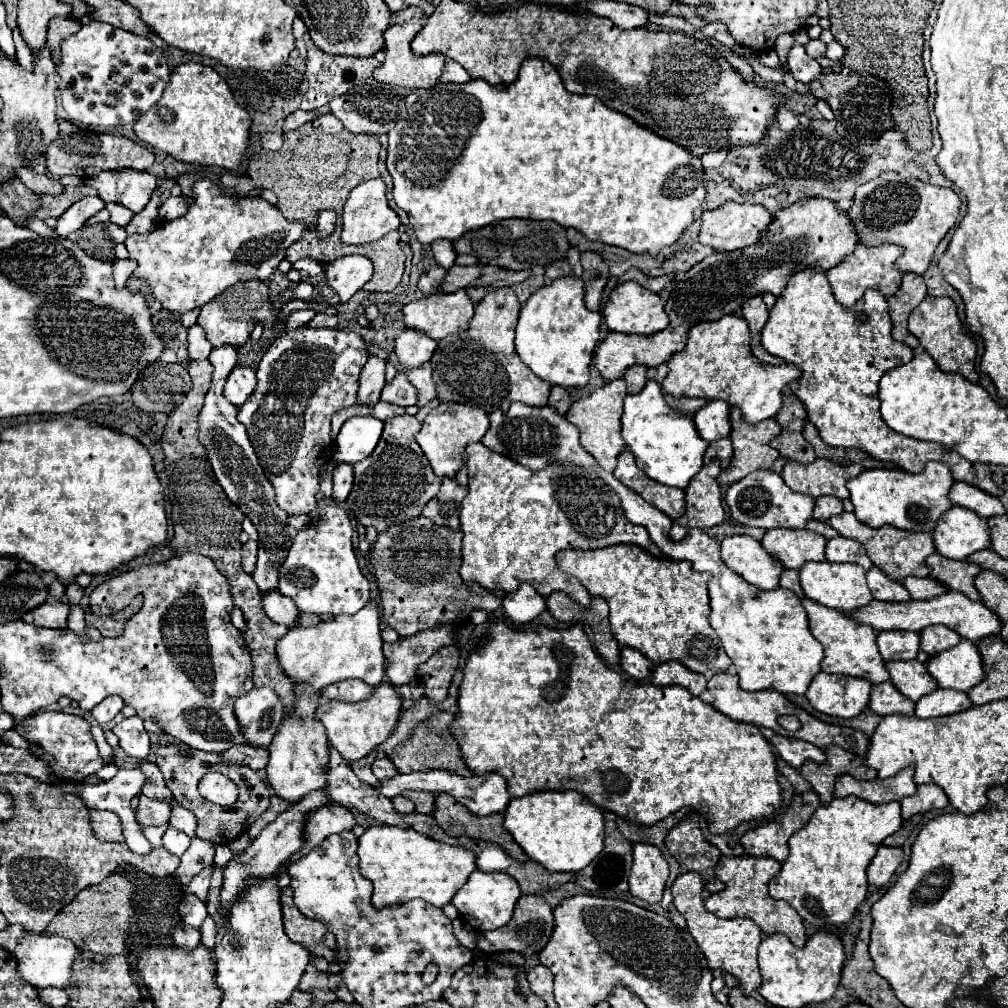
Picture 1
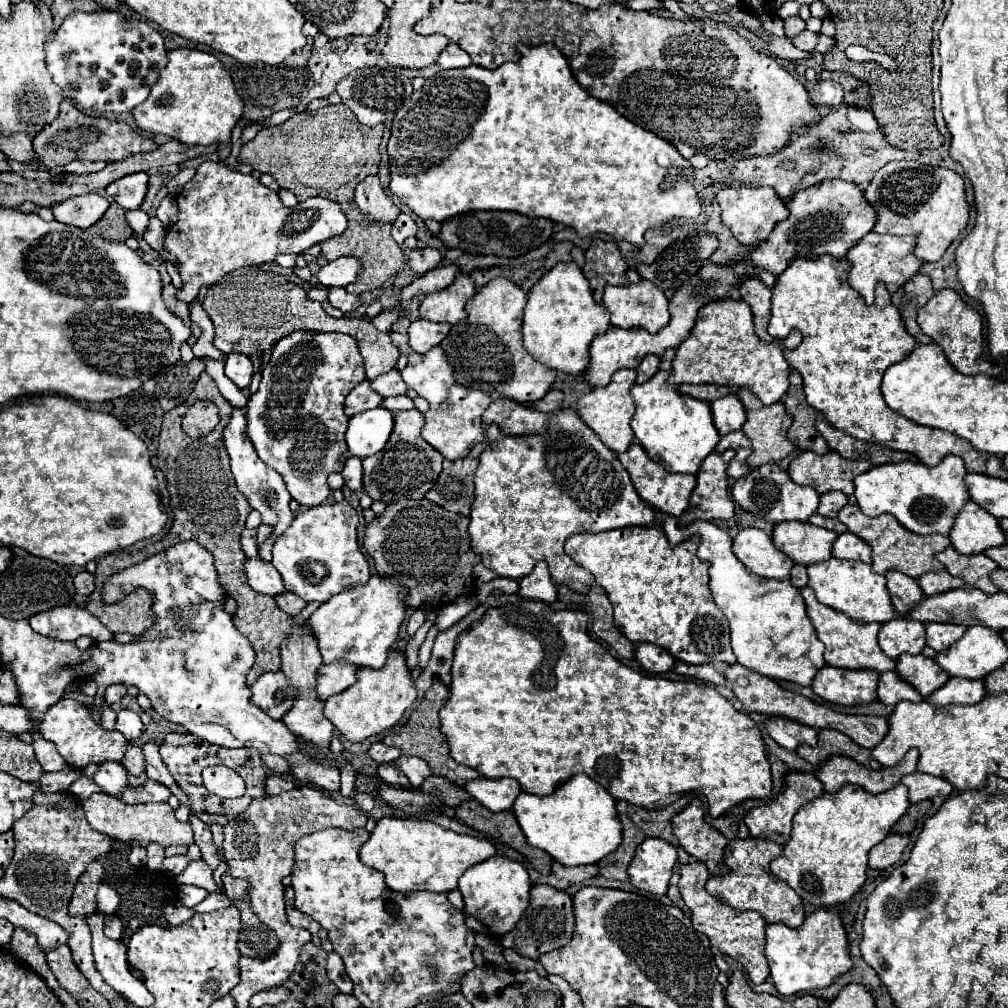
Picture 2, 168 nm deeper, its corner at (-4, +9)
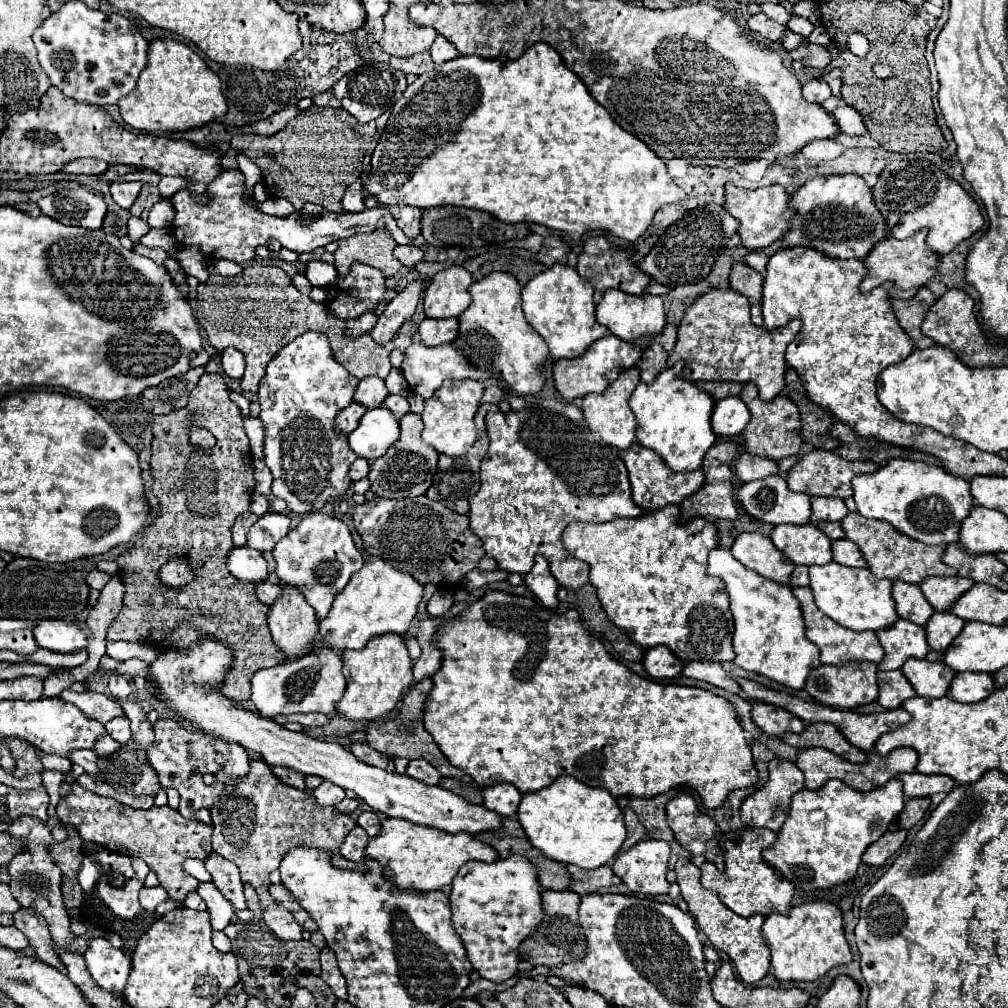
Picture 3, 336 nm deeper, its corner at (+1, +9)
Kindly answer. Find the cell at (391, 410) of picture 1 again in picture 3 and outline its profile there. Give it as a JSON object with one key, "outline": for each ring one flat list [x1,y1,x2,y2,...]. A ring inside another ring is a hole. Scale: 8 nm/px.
{"outline":[[389,395,385,401,383,401,383,407,387,407,395,417,403,417,405,413,409,413,409,403,405,397,401,395]]}

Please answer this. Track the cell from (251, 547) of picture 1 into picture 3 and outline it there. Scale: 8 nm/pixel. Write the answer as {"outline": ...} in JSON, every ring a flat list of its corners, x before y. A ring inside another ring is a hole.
{"outline":[[247,511,247,513,243,513,243,515,235,521,235,525,233,525,233,543,235,543,235,547,247,545,247,531,249,531,251,525,257,523,257,519,259,519,257,515,253,515,251,511]]}

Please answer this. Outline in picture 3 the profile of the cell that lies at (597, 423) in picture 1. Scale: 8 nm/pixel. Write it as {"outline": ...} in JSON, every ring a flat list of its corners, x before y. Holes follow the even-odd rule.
{"outline":[[631,367,631,369,621,371,619,377,603,393,599,393,599,395,597,393,589,393,587,397,583,397,581,409,583,409,583,415,585,415,585,421,587,421,589,429,599,433,601,439,607,445,611,445,611,447,627,449,635,441,635,415,629,409,627,399,631,397,631,393,637,387,637,383,639,383,639,369]]}

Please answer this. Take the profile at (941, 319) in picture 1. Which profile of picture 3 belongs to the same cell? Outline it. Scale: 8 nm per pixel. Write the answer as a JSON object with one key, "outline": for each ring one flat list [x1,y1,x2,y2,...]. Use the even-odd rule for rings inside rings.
{"outline":[[949,289,945,295,941,295,935,305,927,311,927,317,923,319,923,335,931,337,935,343,947,347,949,351,953,351,957,355,959,361,963,361,963,365,975,369,975,367,991,367,993,363,999,365,1003,357,993,357,991,347,987,337,983,335,977,317,973,313,973,299,969,295,965,295,961,289]]}

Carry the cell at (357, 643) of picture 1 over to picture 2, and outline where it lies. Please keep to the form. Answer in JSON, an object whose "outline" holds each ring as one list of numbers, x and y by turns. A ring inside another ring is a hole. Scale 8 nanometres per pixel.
{"outline":[[372,575,364,585,354,585,330,601,322,603,310,617,310,627,318,639,324,663,344,659,356,667,380,669,386,663,388,649,396,643,400,625,406,619,408,589,394,577]]}

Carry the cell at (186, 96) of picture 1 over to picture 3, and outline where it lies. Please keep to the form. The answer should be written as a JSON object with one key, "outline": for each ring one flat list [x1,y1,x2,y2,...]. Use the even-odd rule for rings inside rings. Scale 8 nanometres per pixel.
{"outline":[[155,39,149,43,147,67,137,81,137,89,119,101,119,109,123,121,139,131,187,131,221,119,227,113,227,101,221,93,219,77,195,51,175,39]]}

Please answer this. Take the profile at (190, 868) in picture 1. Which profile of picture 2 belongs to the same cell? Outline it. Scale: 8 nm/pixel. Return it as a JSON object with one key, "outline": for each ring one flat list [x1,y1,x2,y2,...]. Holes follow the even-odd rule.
{"outline":[[192,861,186,867,186,871,182,875,178,875,178,881,202,887,202,889,206,889,210,893,218,891,218,885,212,879,212,869,208,869,208,865,204,865,204,861]]}

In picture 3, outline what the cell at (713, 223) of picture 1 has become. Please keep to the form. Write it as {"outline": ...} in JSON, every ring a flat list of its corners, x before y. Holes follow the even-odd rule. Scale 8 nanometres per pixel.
{"outline":[[727,183,725,185,725,207,737,219,739,223,737,233,747,251,761,251,769,247,773,241,781,239,781,235,787,231,787,221,793,215,793,211,789,209,789,195,785,193,781,185,749,191,749,189,739,189]]}

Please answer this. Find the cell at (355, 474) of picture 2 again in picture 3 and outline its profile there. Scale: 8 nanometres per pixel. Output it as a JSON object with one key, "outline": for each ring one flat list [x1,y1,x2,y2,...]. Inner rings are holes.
{"outline":[[357,457,357,459,351,463,351,469,349,469,349,477,351,477,351,481,359,481,359,479,363,479,363,477,367,477,367,473,369,473,369,461]]}

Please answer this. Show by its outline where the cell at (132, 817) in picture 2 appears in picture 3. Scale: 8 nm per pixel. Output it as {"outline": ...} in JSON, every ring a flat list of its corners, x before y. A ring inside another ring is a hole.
{"outline":[[73,783,71,793,59,801,57,817,59,821,73,825,83,841,99,843,115,853,123,853,129,857,141,857,157,873,159,885,165,887,169,897,177,901,183,901,189,891,197,889,197,879,181,869,181,861,187,857,205,859,211,853,211,825,199,823,195,819,185,819,169,805,153,805,147,811,131,809,113,799,99,797,89,789,79,787,77,783]]}

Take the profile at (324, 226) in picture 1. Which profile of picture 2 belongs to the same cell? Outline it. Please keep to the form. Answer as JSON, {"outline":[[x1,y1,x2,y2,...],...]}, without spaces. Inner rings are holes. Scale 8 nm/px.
{"outline":[[204,161,196,177,184,185,182,193,178,195,178,221,168,229,164,245,166,249,178,257,180,261,180,275,184,281,184,287,178,289,178,301,194,301,200,287,210,287,226,273,246,267,246,265,260,265,266,261,272,261,278,253,294,253,300,255,312,245,318,245,334,235,342,235,346,231,346,215,342,213,340,205,334,201,322,199,322,197,310,197,296,207,284,207,278,193,264,187,258,179,252,175,244,175,236,169,230,169,220,163]]}

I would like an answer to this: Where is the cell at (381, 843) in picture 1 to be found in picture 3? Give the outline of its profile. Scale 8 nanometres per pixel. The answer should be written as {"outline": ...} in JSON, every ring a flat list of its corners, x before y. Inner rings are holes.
{"outline":[[393,817,381,819,381,829,377,837,369,839,365,851,371,859,381,863,383,877,393,881,393,885,397,887,411,887,415,891,433,891,441,889,443,885,451,885,459,867,465,865,467,861,491,863,497,859,497,851,491,845,473,839,469,833,449,835,433,827,423,827]]}

